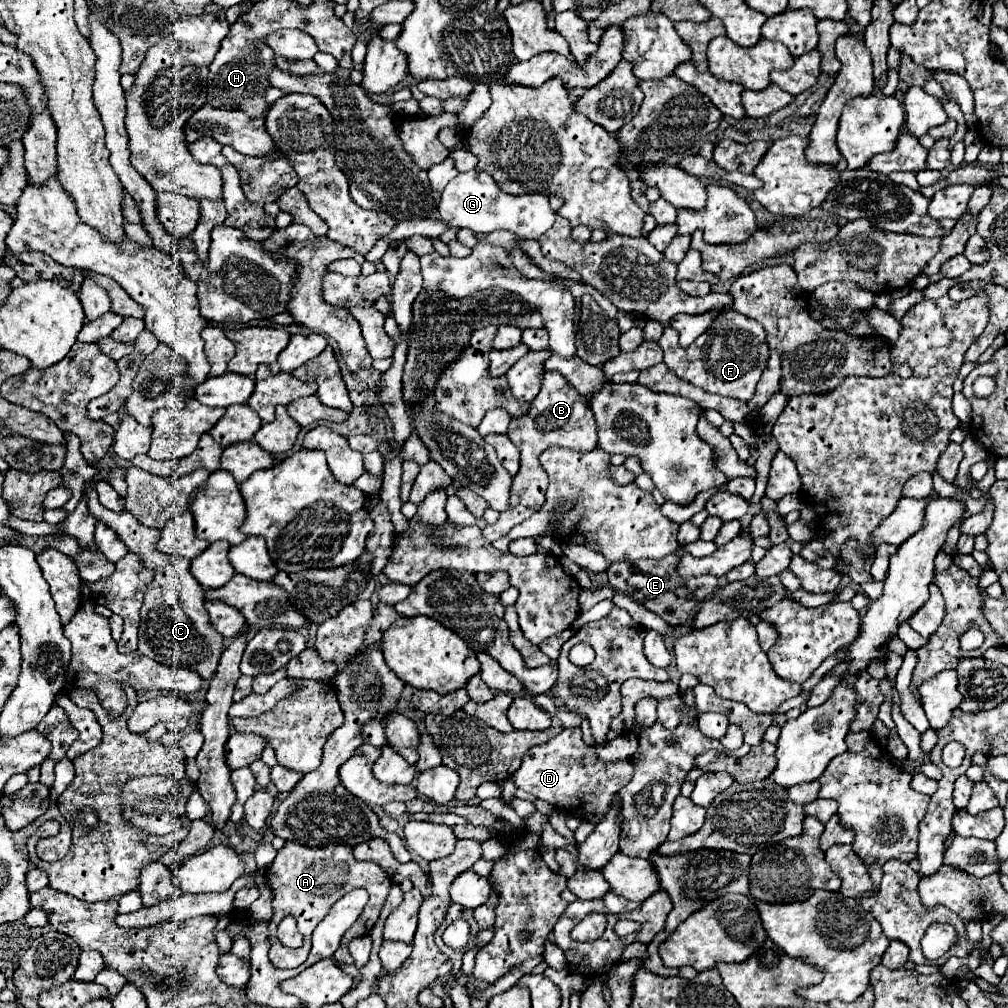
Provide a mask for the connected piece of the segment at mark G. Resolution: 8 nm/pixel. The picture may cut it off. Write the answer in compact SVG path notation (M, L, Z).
M472 169L458 173L448 187L442 191L438 203L438 213L448 227L466 227L476 233L492 233L498 229L508 229L524 239L538 240L556 221L556 211L552 211L548 197L542 193L510 195L504 193L498 183L484 171Z

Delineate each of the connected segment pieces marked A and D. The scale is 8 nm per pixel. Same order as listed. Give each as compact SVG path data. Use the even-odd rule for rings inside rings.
M286 841L286 845L278 851L274 863L266 871L266 879L268 879L268 885L270 885L272 893L274 893L274 901L272 901L274 915L270 919L270 943L272 943L272 947L270 947L270 961L276 967L280 967L280 969L300 967L306 961L308 953L310 953L310 947L312 947L310 937L312 937L314 927L324 919L324 915L330 911L330 907L340 897L344 897L348 891L352 891L356 887L362 887L362 889L366 889L370 893L368 905L364 907L364 911L358 917L358 921L344 933L344 937L340 941L340 947L334 953L334 959L338 963L352 963L352 955L348 953L348 943L352 939L356 939L356 937L362 937L362 935L370 933L370 929L378 921L380 909L382 909L382 905L384 905L386 897L388 897L390 885L392 885L390 877L384 873L384 869L378 863L354 859L350 845L308 847L308 845L300 845L296 841ZM286 915L294 915L296 917L298 931L304 937L302 947L290 951L290 953L288 953L288 947L284 947L278 941L278 937L276 937L276 927L278 927L278 923Z
M580 727L564 729L544 745L536 745L522 757L520 769L512 775L516 787L532 793L538 799L548 801L554 809L566 811L590 823L600 823L610 811L612 799L632 779L630 761L602 763L594 747L584 745Z

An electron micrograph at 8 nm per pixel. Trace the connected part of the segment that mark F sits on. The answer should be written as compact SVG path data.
M732 309L722 311L716 321L712 321L712 327L688 347L680 347L678 331L674 327L666 327L658 343L664 349L664 363L676 377L690 381L708 393L738 399L750 399L754 395L756 383L766 369L770 355L764 327L758 321Z

